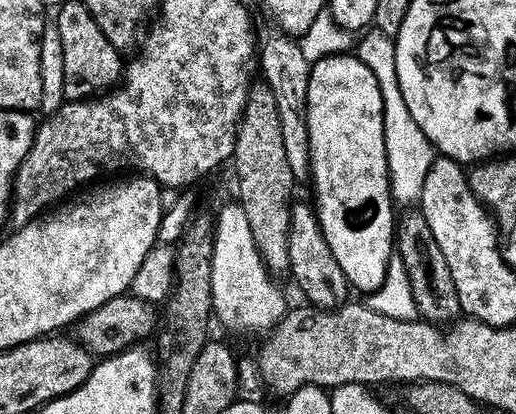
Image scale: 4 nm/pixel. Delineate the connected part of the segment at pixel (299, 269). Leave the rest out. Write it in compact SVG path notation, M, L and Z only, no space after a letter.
M297 200L291 206L290 231L288 232L288 269L296 280L298 288L304 292L309 306L317 309L338 309L342 304L340 293L349 292L350 286L342 267L338 267L338 259L334 259L334 251L330 251L330 243L322 235L320 220L316 218L315 208L304 201Z

